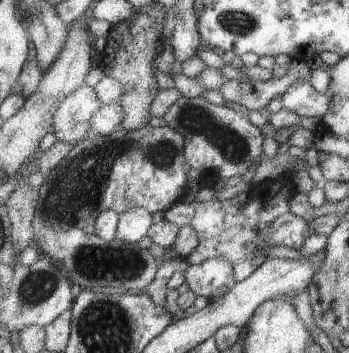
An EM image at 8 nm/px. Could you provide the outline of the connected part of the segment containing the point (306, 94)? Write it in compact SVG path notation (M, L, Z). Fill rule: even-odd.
M301 79L295 81L289 91L282 96L282 103L285 109L298 116L319 117L322 120L333 108L331 99L328 93L319 93L312 89L308 80Z

